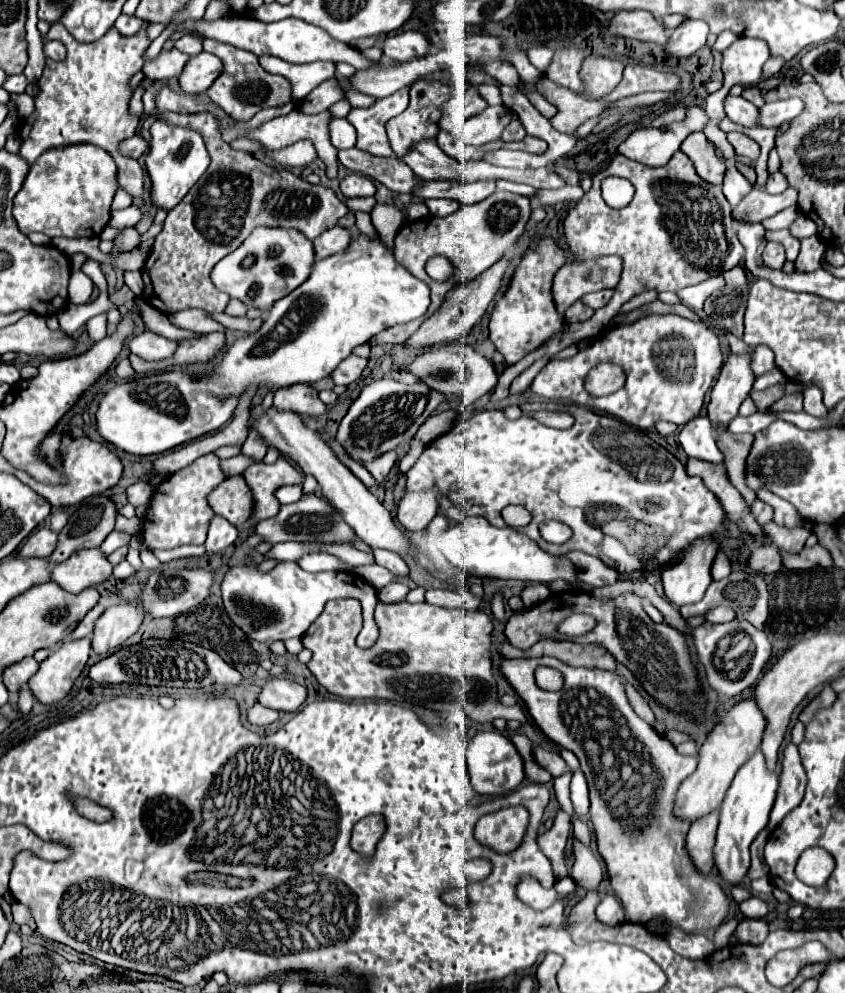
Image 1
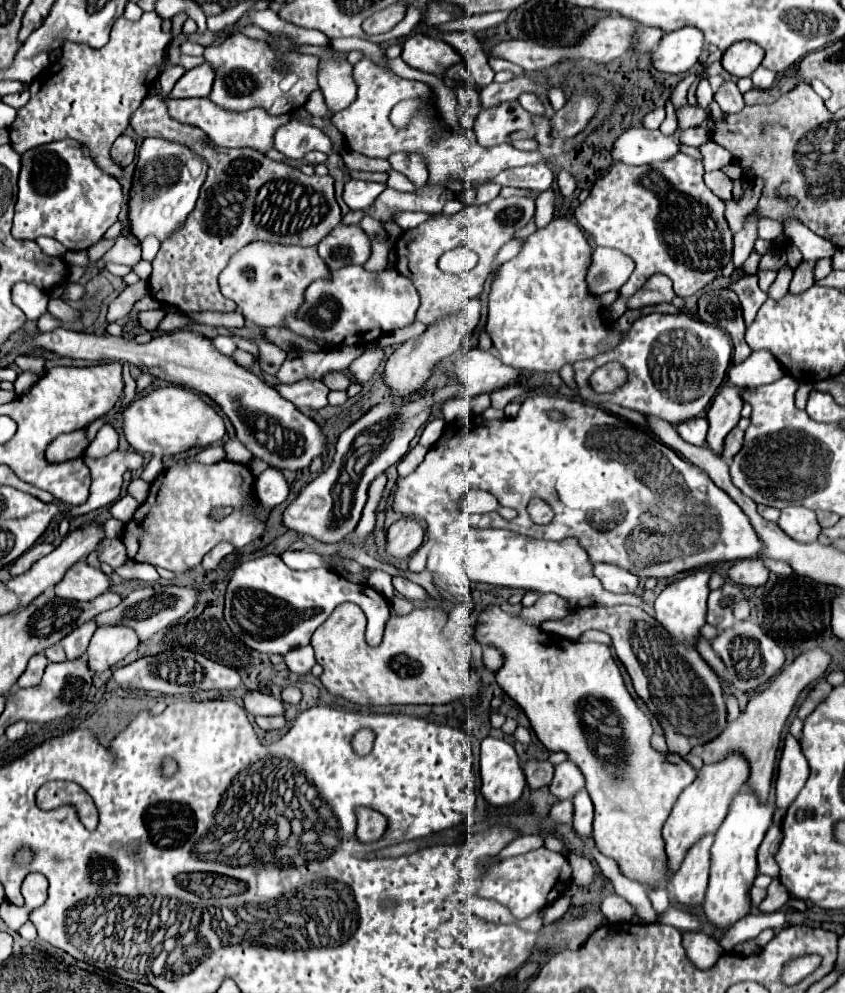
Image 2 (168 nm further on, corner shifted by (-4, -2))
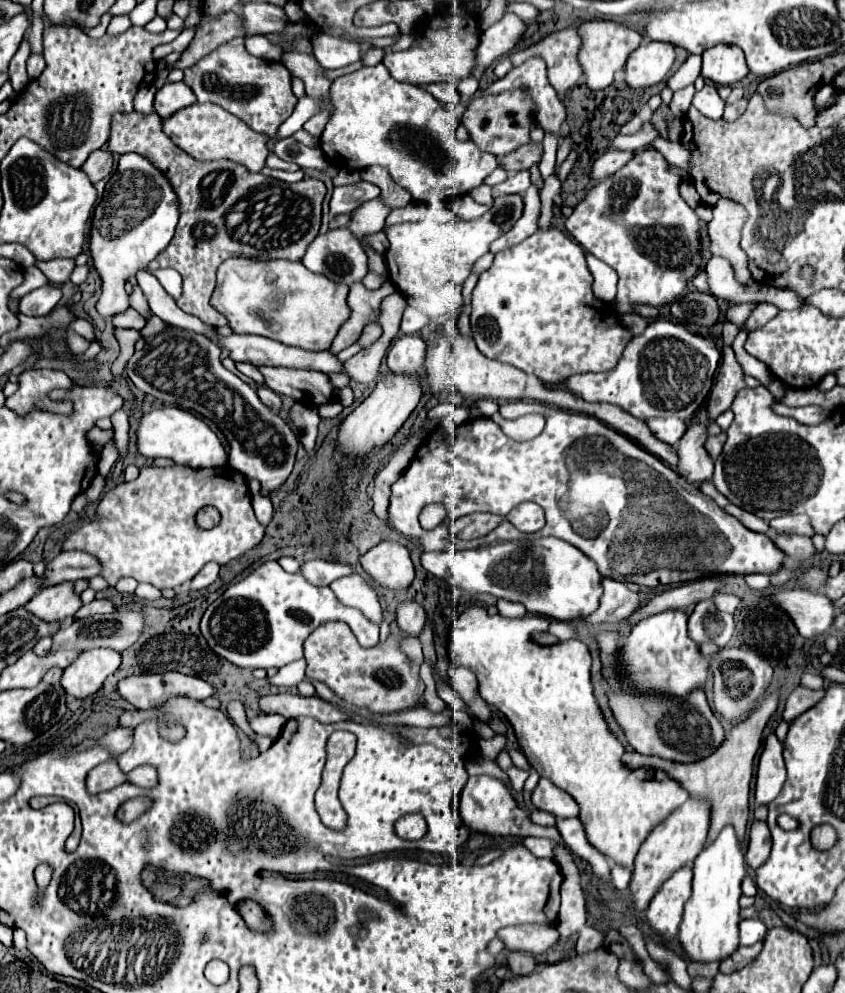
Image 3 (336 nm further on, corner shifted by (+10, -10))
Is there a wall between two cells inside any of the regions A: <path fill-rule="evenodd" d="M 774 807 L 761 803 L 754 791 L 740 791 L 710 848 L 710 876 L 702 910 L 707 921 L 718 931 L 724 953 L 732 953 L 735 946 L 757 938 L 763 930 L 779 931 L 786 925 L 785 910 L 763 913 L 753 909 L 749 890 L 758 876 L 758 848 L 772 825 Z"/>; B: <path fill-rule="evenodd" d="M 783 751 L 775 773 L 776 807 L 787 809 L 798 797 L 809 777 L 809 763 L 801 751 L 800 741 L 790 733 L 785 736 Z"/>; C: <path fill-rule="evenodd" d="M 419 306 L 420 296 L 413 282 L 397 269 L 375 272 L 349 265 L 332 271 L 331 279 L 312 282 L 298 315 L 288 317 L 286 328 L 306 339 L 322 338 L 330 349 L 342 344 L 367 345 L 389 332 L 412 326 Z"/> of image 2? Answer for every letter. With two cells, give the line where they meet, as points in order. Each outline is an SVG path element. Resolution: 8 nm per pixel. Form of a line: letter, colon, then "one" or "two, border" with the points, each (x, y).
A: two, border (754, 909), (736, 922), (719, 934)
B: one
C: one

